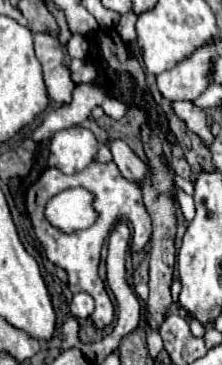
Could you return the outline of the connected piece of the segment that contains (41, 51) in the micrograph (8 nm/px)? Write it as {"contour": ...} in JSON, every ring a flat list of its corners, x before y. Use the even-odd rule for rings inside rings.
{"contour":[[49,33,35,35,35,53,43,65,43,77,49,91,49,97,57,105,71,103,73,97,73,79,69,67,63,63,63,45,57,37]]}

